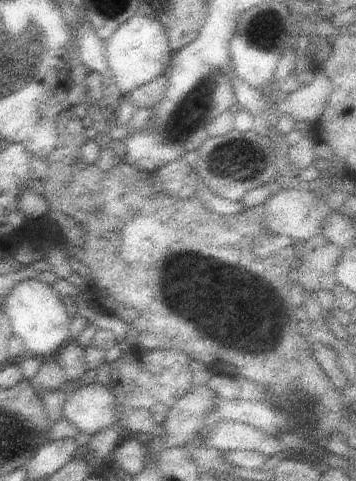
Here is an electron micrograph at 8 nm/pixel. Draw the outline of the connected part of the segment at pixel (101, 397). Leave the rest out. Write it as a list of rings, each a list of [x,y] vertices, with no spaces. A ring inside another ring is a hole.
[[[95,381],[83,384],[71,394],[67,394],[61,414],[74,425],[78,432],[95,436],[97,432],[120,424],[117,403],[106,386]]]

